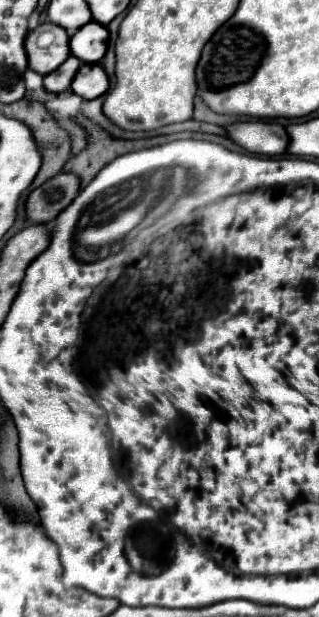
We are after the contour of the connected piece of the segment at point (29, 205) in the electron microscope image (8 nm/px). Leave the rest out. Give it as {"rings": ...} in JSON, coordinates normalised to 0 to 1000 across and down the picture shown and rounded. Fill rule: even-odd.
{"rings":[[[185,280],[103,306],[78,326],[78,352],[97,361],[166,358],[248,313],[248,287],[229,280]]]}

